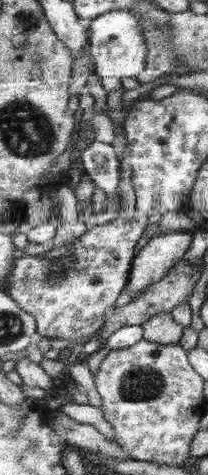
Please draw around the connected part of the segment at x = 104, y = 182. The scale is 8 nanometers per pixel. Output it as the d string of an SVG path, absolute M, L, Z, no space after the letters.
M93 142L82 152L84 171L108 198L119 197L121 159L114 153L113 143Z

